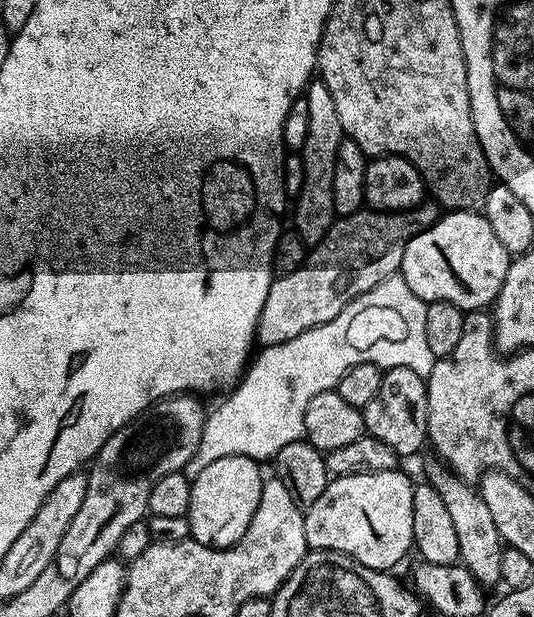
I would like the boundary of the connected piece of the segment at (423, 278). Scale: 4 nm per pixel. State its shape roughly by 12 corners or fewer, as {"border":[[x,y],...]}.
{"border":[[444,212],[409,239],[422,301],[483,311],[512,260],[482,212]]}

